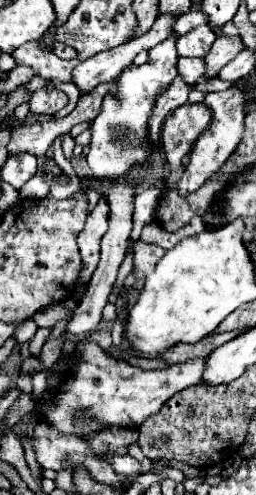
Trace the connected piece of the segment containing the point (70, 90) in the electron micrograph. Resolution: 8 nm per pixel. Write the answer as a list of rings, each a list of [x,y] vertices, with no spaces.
[[[53,80],[52,83],[57,89],[65,92],[69,98],[68,105],[54,114],[55,119],[60,119],[68,115],[75,108],[80,92],[73,83],[64,83],[59,80]]]

